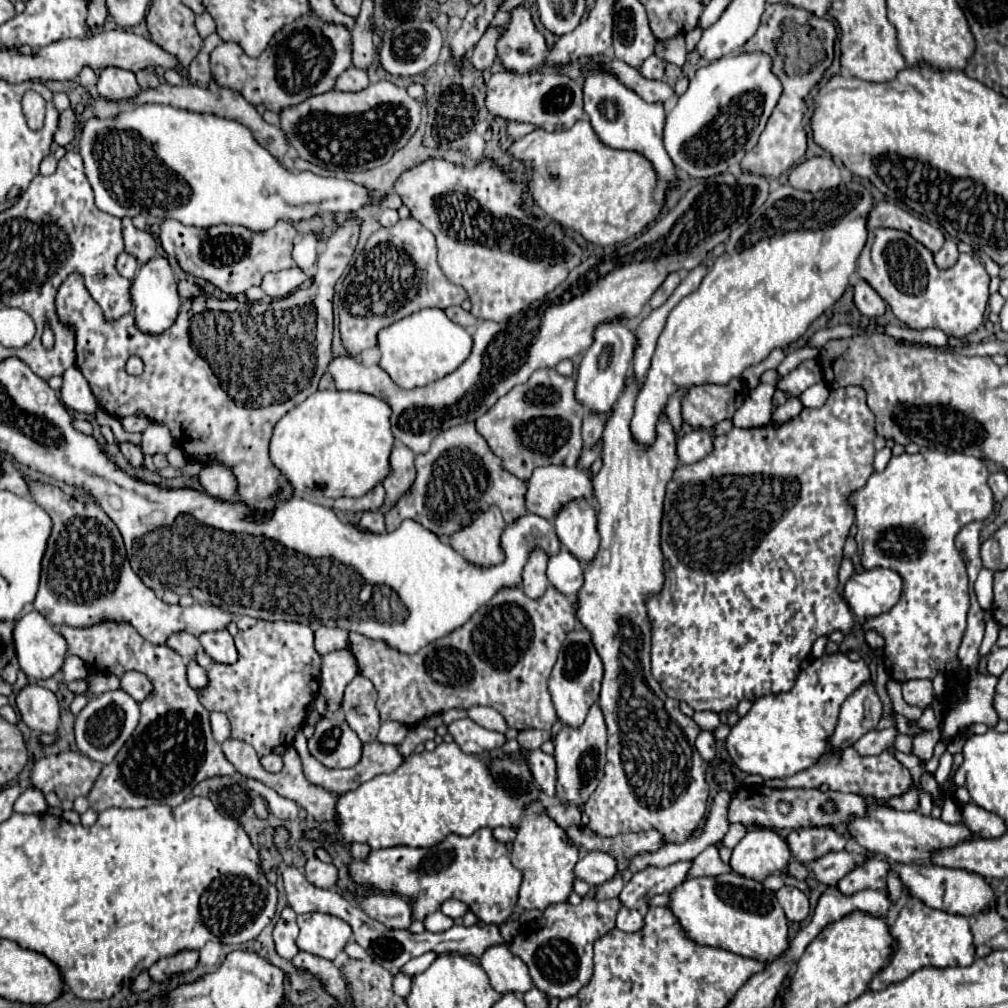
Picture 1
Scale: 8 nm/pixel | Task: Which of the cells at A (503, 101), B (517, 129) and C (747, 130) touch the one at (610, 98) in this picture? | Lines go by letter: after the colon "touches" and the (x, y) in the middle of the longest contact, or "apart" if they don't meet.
A: touches (583, 99)
B: apart
C: touches (664, 145)

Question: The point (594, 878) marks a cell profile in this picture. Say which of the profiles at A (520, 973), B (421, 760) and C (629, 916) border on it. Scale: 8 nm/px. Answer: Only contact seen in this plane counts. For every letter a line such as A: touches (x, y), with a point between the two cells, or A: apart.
A: apart
B: touches (574, 866)
C: apart

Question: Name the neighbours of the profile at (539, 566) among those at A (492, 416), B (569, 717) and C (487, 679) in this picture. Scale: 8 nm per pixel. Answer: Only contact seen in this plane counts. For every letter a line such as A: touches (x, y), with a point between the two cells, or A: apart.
A: apart
B: apart
C: touches (534, 598)

